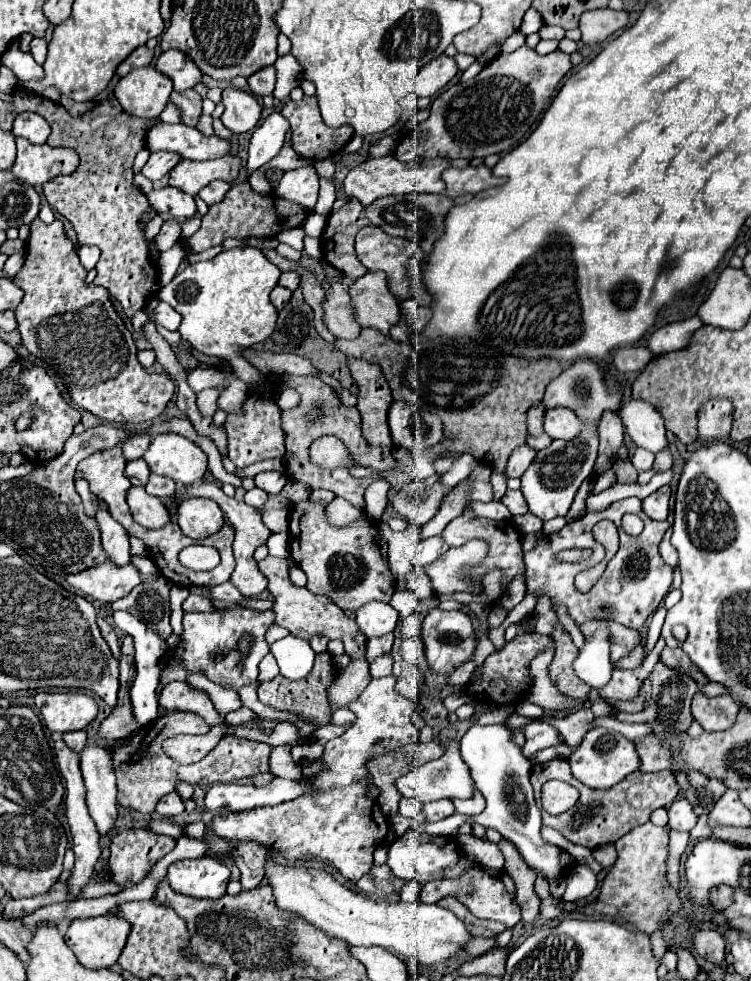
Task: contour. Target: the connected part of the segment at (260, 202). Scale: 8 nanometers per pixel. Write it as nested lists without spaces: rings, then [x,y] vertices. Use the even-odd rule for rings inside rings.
[[[242,182],[242,184],[234,184],[222,202],[212,204],[208,208],[206,216],[202,218],[200,230],[196,234],[192,234],[190,238],[182,238],[180,244],[186,246],[186,250],[188,250],[186,256],[190,256],[196,252],[208,250],[212,246],[218,246],[226,238],[246,238],[246,236],[272,238],[272,236],[280,234],[282,230],[300,226],[304,218],[306,218],[306,210],[302,210],[300,206],[294,206],[294,202],[286,202],[286,200],[278,198],[276,194],[260,196],[260,194],[252,192],[248,182]]]

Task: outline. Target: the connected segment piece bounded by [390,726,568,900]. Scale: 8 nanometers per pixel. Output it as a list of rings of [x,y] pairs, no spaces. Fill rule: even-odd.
[[[472,726],[472,728],[468,728],[468,732],[460,740],[462,758],[470,766],[476,788],[480,788],[482,794],[488,794],[488,804],[486,804],[482,814],[468,817],[454,813],[444,820],[434,822],[434,824],[430,824],[430,822],[428,824],[418,824],[418,822],[414,822],[414,820],[410,820],[402,814],[396,814],[396,816],[390,816],[390,830],[396,836],[406,834],[406,830],[410,830],[410,828],[414,828],[418,832],[426,832],[426,834],[432,836],[456,836],[458,828],[465,823],[482,824],[484,828],[494,828],[508,842],[512,842],[516,846],[516,850],[520,852],[522,860],[538,876],[542,876],[548,882],[550,894],[556,900],[562,900],[562,896],[566,892],[568,866],[562,864],[562,848],[556,846],[556,844],[546,842],[540,834],[542,818],[540,818],[540,810],[534,802],[532,786],[530,786],[530,780],[528,780],[532,766],[524,758],[522,750],[512,744],[510,734],[512,734],[512,730],[506,728],[506,726]]]

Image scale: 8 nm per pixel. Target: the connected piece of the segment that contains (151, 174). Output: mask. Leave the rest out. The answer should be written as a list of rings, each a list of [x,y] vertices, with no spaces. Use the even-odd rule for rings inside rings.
[[[158,150],[158,152],[152,152],[150,154],[150,160],[142,168],[142,174],[150,182],[154,182],[154,180],[166,176],[178,162],[180,162],[180,154],[174,154],[170,150]]]

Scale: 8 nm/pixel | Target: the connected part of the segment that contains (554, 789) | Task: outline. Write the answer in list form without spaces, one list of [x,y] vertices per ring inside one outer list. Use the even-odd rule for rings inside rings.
[[[548,780],[542,786],[542,808],[548,814],[560,814],[578,800],[578,790],[562,780]]]

